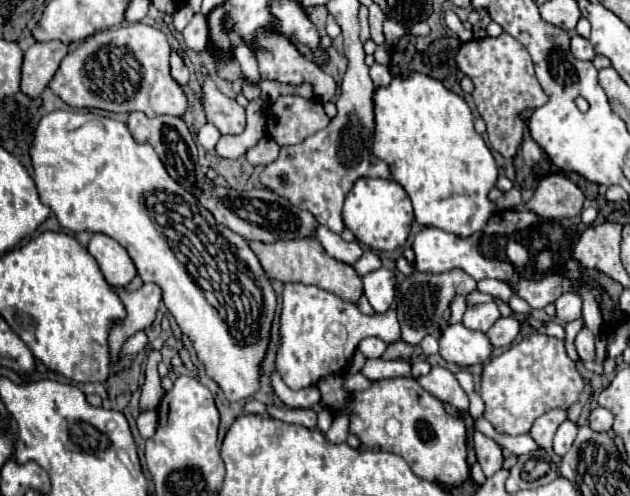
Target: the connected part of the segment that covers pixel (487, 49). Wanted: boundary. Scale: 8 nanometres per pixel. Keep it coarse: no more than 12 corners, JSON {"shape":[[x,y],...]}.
{"shape":[[503,33],[459,47],[489,143],[517,153],[521,107],[547,101],[527,49]]}

